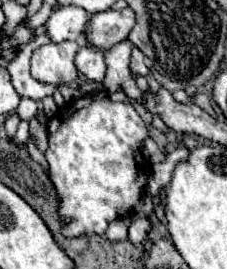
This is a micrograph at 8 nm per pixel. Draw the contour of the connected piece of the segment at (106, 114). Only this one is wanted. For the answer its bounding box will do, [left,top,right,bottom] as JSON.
[44,93,148,235]

